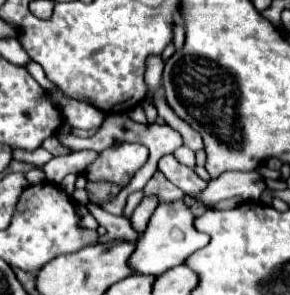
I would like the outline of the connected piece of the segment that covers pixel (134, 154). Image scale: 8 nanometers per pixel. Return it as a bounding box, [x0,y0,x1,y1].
[85,143,149,187]

